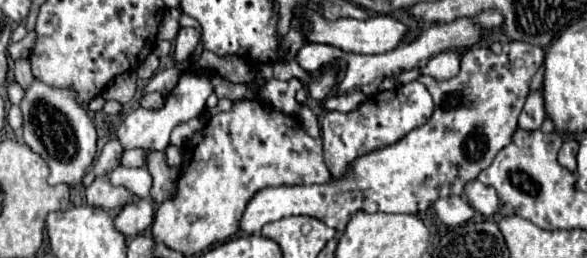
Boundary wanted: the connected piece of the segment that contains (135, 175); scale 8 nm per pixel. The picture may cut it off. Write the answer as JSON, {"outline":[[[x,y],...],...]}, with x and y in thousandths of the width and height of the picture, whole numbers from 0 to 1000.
{"outline":[[[199,647],[182,686],[186,686],[189,717],[210,717],[227,764],[254,764],[257,678],[247,647],[237,647],[237,655]]]}

